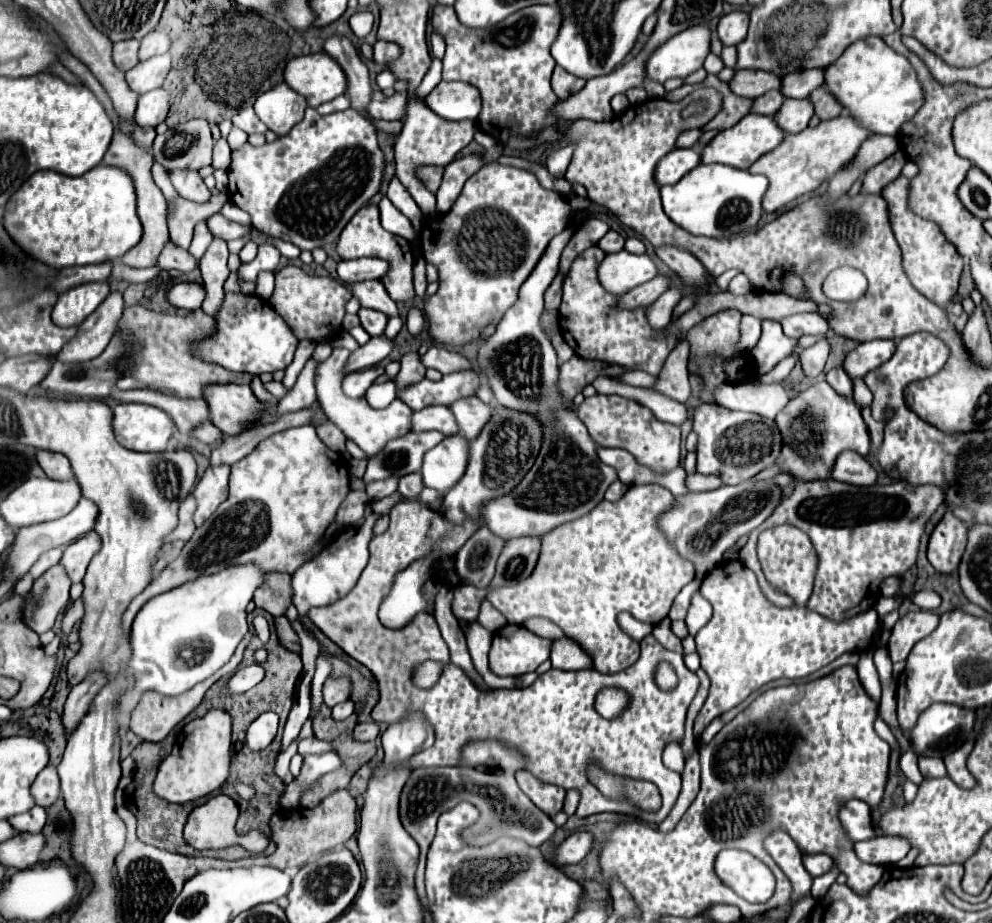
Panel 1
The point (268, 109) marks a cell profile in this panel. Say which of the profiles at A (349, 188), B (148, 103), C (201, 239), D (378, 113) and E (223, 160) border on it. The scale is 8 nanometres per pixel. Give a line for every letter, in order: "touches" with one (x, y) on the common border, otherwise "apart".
A: touches (295, 123)
B: apart
C: apart
D: apart
E: apart

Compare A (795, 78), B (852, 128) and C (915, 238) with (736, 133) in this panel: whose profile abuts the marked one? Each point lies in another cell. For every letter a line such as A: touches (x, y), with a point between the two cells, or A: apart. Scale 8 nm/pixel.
A: apart
B: touches (769, 151)
C: apart

